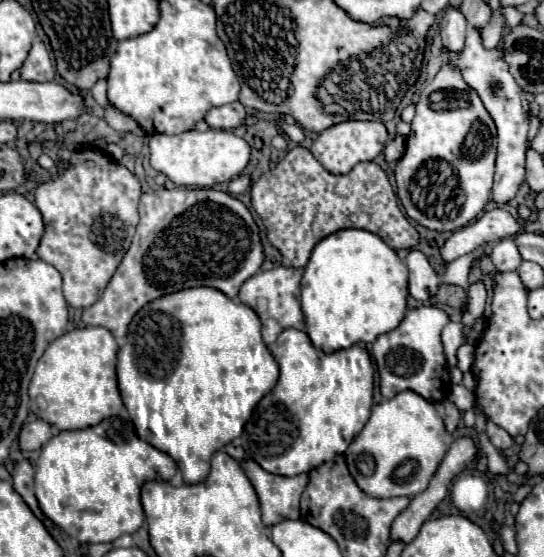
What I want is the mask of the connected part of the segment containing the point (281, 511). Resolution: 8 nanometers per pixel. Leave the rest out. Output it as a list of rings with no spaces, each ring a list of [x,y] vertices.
[[[244,461],[250,483],[256,489],[262,507],[262,521],[272,527],[284,519],[300,519],[300,495],[308,483],[308,475],[282,477],[264,471],[256,461]]]

